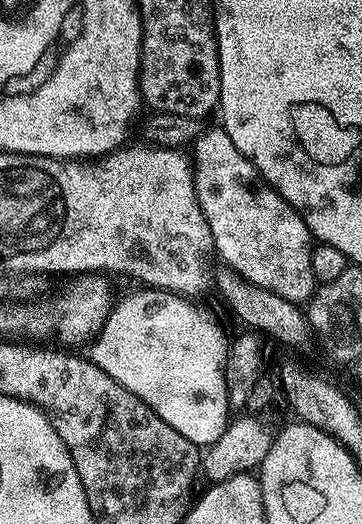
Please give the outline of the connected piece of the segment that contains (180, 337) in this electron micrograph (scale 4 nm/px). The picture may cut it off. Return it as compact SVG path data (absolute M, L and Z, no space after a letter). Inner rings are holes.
M144 286L136 291L140 292L132 292L129 296L122 297L117 304L115 301L114 307L104 317L104 324L94 336L96 341L93 342L92 353L90 353L92 363L97 364L102 370L106 370L106 374L110 374L110 378L114 378L114 382L118 382L123 388L130 390L130 394L142 398L142 402L146 402L146 406L150 406L150 410L154 410L154 414L158 414L158 418L162 418L162 422L166 422L166 426L174 426L174 430L178 430L178 434L182 434L182 438L190 438L190 442L194 442L197 446L207 446L218 442L218 438L222 438L222 434L230 423L230 409L226 398L226 378L224 377L224 363L230 343L229 337L224 337L223 330L202 309L195 308L192 305L195 303L189 299L175 296L172 292L164 292L161 288Z

